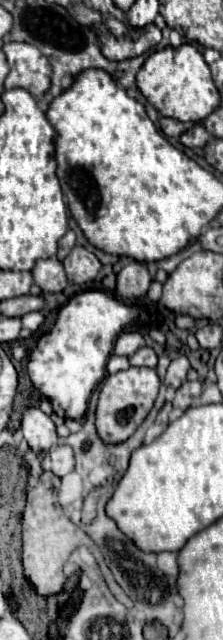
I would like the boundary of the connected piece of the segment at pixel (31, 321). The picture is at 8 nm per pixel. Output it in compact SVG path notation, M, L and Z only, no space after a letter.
M32 311L32 313L24 315L20 321L22 321L22 327L26 327L26 329L30 329L30 331L36 331L36 329L42 325L44 315L42 315L40 311Z

